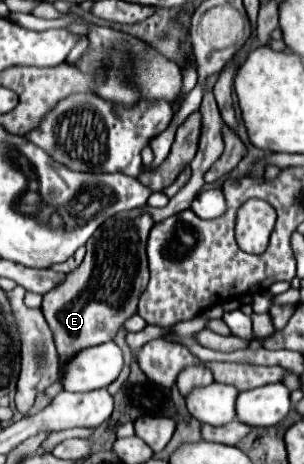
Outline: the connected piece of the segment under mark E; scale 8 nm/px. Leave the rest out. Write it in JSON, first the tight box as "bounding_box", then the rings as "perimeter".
{"bounding_box":[41,208,153,370],"perimeter":[[[141,208],[105,220],[89,238],[81,266],[43,296],[41,310],[55,338],[59,370],[63,370],[77,352],[113,340],[125,320],[137,312],[139,296],[149,278],[145,242],[151,228],[153,220]]]}

